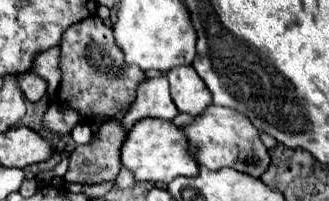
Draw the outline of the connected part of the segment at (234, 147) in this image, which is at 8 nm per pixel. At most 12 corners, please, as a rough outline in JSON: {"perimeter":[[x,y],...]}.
{"perimeter":[[211,104],[181,126],[195,162],[253,178],[269,150],[243,114]]}

